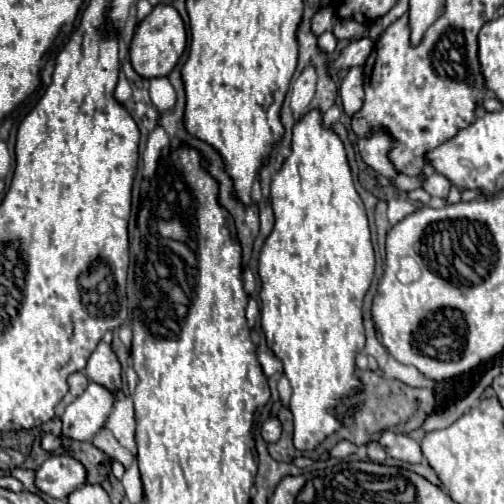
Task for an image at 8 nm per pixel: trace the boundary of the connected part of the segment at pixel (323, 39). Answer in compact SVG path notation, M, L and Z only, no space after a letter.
M324 32L324 34L318 38L318 46L320 46L324 52L332 54L334 48L336 48L336 36L334 36L332 32Z

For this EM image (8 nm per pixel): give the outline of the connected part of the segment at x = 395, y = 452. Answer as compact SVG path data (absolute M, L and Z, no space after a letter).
M384 432L382 438L380 438L380 444L392 458L406 460L406 462L422 462L424 460L420 444L406 434Z

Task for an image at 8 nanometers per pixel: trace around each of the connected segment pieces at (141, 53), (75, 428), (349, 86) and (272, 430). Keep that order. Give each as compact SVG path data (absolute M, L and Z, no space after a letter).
M158 4L138 24L138 28L134 32L134 38L132 38L132 44L130 44L130 60L132 60L134 70L140 76L160 78L160 76L168 76L172 72L172 68L176 66L184 48L186 48L186 28L184 28L184 22L182 22L180 14L172 6Z
M88 384L88 388L66 406L64 414L62 414L62 436L70 438L70 440L78 440L78 442L88 442L94 438L94 434L102 428L102 424L106 422L110 410L114 406L114 396L112 392L108 392L104 386L100 384Z
M354 66L348 70L346 78L340 84L340 96L344 104L344 112L352 118L364 104L364 88L362 88L362 66Z
M270 416L270 418L262 424L262 438L264 438L266 442L276 442L276 440L280 438L280 432L282 432L282 428L280 428L280 420L278 420L276 416Z

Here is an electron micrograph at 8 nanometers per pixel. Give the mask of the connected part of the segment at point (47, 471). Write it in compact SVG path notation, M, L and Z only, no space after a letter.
M50 456L36 470L36 486L52 498L64 500L86 484L86 468L72 456Z

